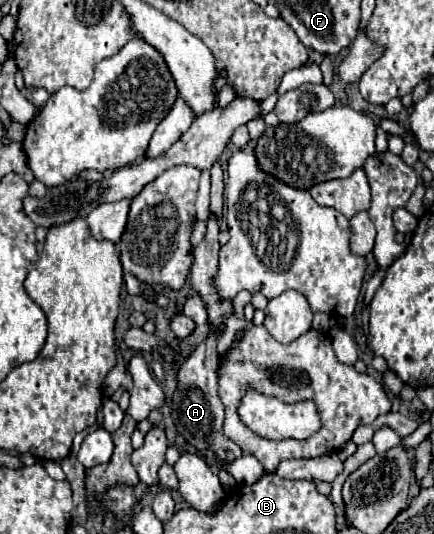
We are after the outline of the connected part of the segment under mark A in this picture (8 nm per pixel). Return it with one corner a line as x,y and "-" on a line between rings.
208,336
200,346
192,352
188,360
180,364
178,370
178,388
172,398
172,420
176,424
178,434
194,446
198,452
210,450
216,460
216,472
224,488
236,488
236,480
230,476
226,468
222,468
222,462
232,462
242,456
242,450
228,440
228,436
222,432
222,414
224,404
218,396
218,354
216,354
216,336

